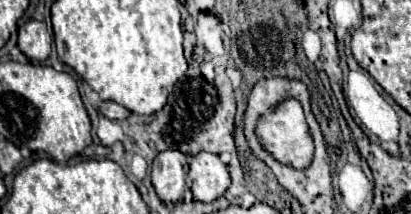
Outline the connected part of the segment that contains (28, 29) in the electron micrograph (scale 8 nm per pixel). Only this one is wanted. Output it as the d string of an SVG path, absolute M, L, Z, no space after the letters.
M28 20L26 24L20 26L18 48L30 60L46 60L50 56L50 44L52 44L52 36L48 34L44 22Z

